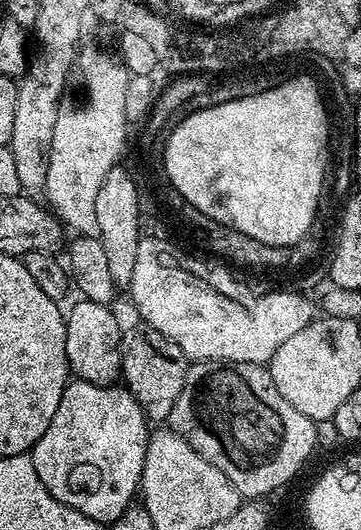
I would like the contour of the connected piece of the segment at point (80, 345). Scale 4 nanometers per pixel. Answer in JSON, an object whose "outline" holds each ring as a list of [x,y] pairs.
{"outline":[[[86,298],[66,309],[64,323],[64,348],[67,367],[72,377],[90,384],[111,386],[120,379],[119,342],[121,328],[115,325],[115,316],[106,304],[98,304]]]}

